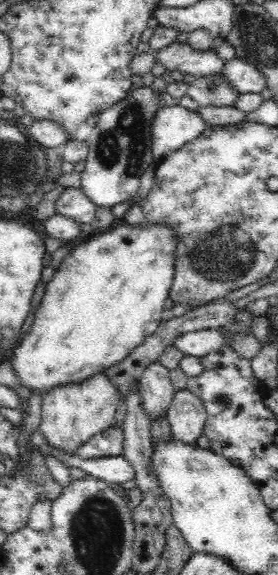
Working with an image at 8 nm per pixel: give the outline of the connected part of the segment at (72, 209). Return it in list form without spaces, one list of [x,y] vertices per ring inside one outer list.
[[[68,187],[55,202],[56,213],[67,216],[80,224],[94,220],[96,205],[83,193],[81,187]]]

